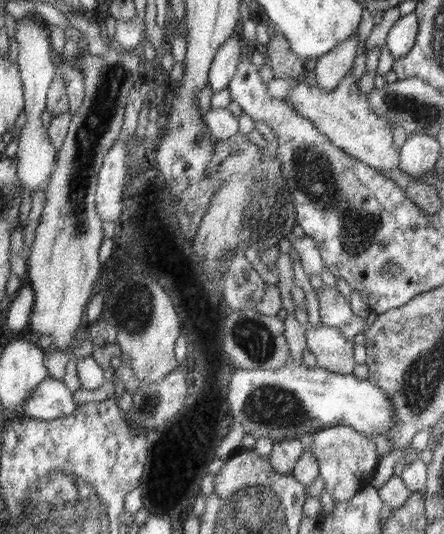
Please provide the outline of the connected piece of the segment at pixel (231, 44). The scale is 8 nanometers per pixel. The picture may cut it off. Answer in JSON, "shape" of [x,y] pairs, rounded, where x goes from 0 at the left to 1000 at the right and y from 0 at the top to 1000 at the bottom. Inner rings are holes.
{"shape":[[[527,64],[505,82],[471,127],[471,165],[477,174],[514,167],[518,148],[529,140],[536,114],[550,97],[547,73],[541,64]]]}

